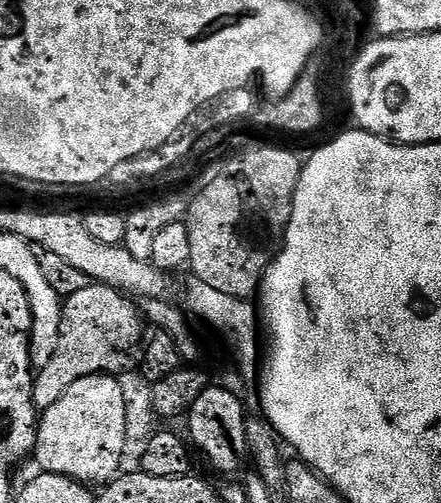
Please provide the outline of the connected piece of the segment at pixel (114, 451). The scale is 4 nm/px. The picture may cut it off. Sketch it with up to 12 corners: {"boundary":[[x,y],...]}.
{"boundary":[[79,378],[40,413],[41,472],[101,486],[122,471],[125,388]]}

